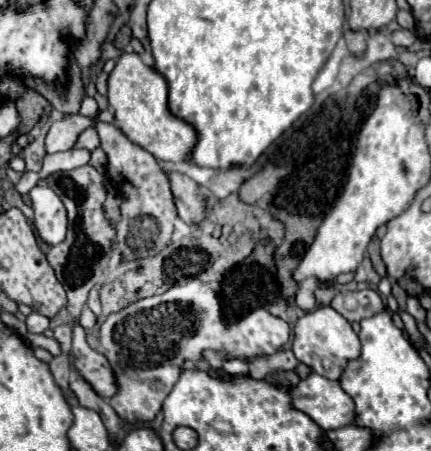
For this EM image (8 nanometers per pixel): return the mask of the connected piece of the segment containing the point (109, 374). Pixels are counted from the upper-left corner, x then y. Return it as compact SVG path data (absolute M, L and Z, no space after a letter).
M80 325L74 327L74 337L72 337L72 355L74 355L74 367L76 371L94 387L98 395L104 399L110 399L118 393L118 381L116 381L116 371L112 369L110 361L94 351L86 343L86 333Z

